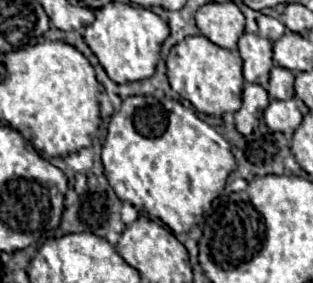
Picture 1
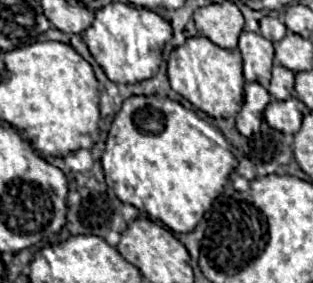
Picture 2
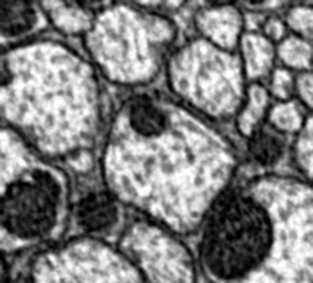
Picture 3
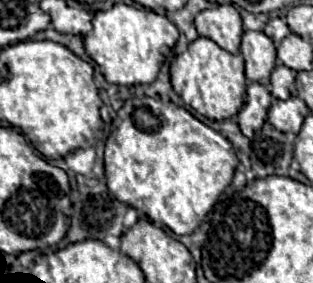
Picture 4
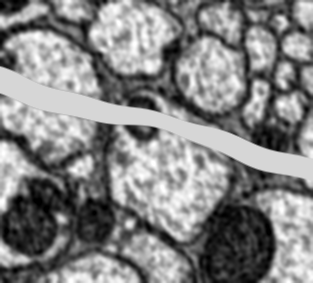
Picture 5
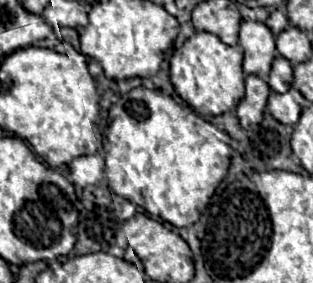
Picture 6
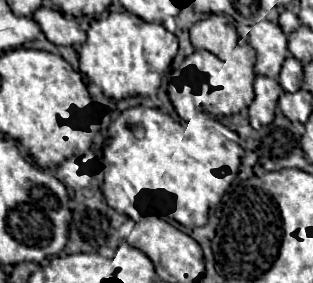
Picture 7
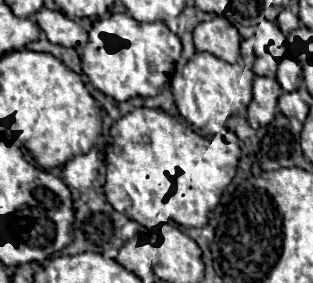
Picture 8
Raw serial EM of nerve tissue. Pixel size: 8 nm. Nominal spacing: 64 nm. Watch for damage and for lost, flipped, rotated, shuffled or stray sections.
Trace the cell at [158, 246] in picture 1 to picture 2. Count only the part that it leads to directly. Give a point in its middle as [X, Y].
[165, 262]

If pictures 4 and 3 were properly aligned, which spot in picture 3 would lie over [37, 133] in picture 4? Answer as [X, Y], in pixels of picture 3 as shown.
[37, 133]

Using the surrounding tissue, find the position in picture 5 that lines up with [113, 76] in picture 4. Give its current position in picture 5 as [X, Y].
[115, 66]

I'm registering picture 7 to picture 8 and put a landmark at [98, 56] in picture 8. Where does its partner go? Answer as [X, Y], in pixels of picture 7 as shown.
[96, 56]

